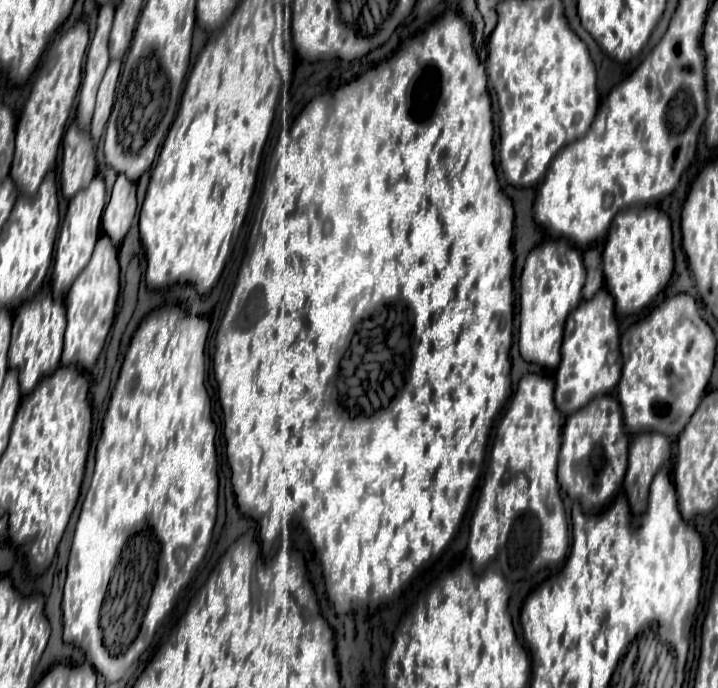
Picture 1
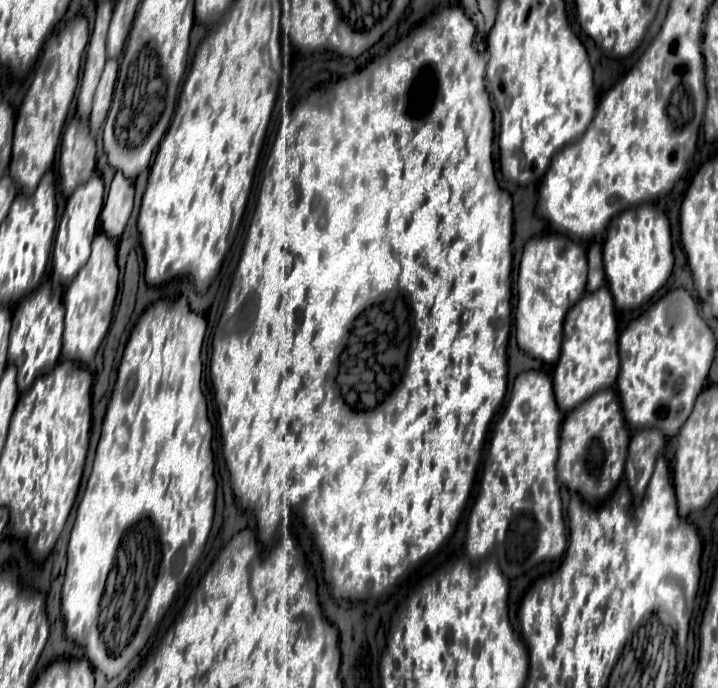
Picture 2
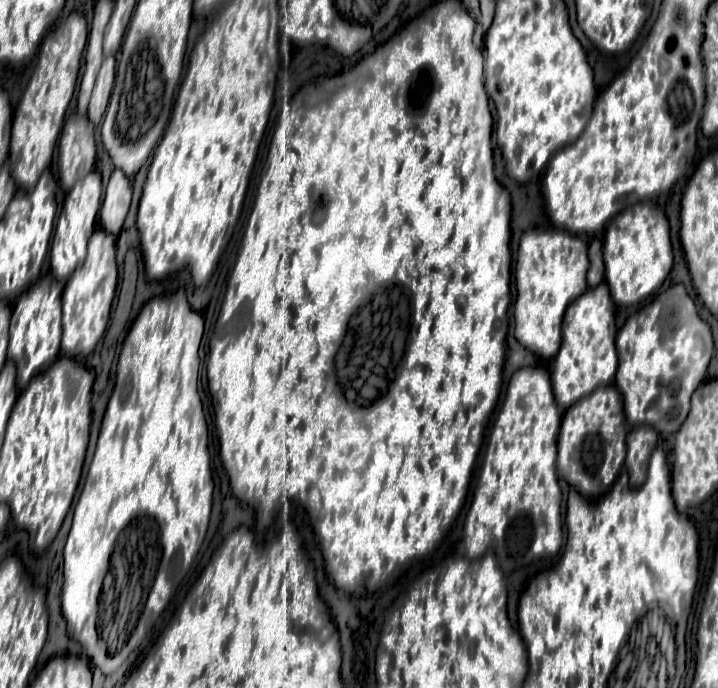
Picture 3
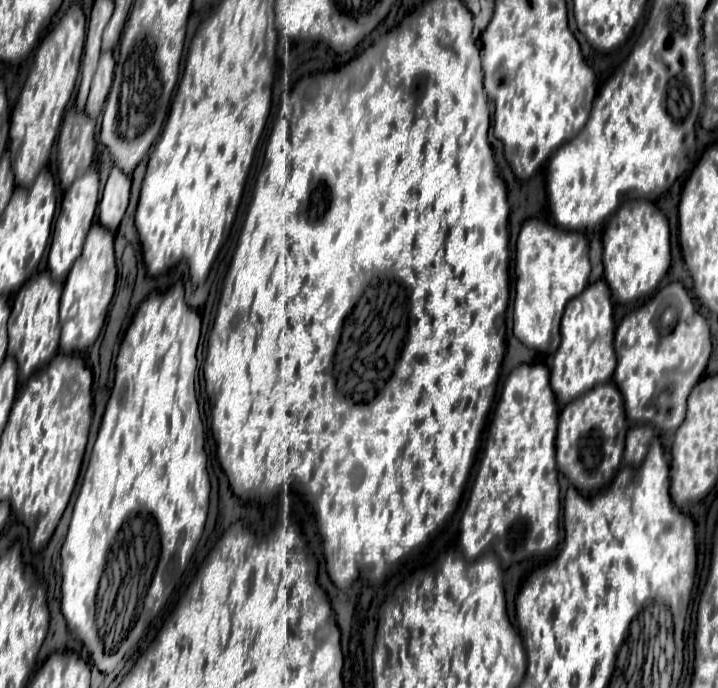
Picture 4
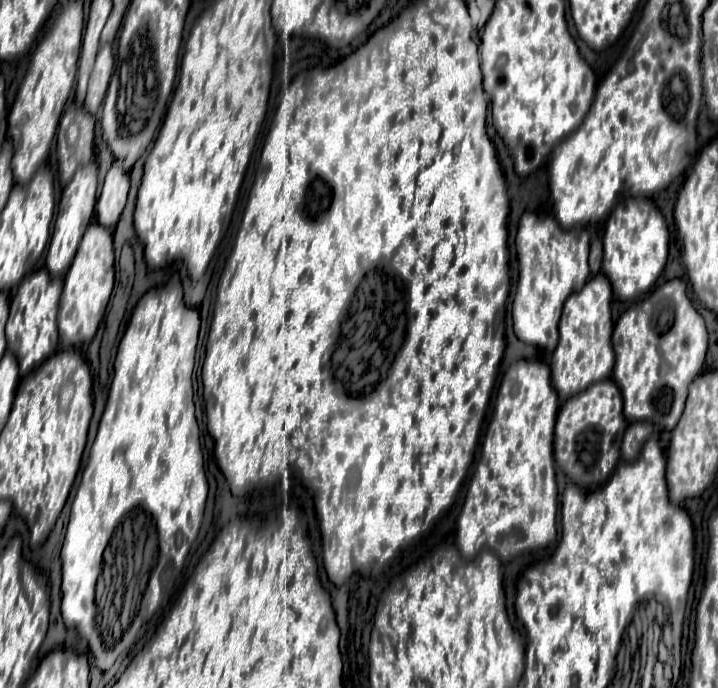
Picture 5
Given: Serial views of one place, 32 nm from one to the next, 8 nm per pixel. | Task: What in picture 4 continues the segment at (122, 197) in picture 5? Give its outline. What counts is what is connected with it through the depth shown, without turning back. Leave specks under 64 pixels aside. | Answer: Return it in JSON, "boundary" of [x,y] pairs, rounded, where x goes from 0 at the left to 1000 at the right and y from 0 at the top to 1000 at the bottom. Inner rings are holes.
{"boundary":[[[156,244],[145,270],[142,291],[136,297],[136,323],[162,337],[181,288],[181,256],[175,256],[167,244]]]}

